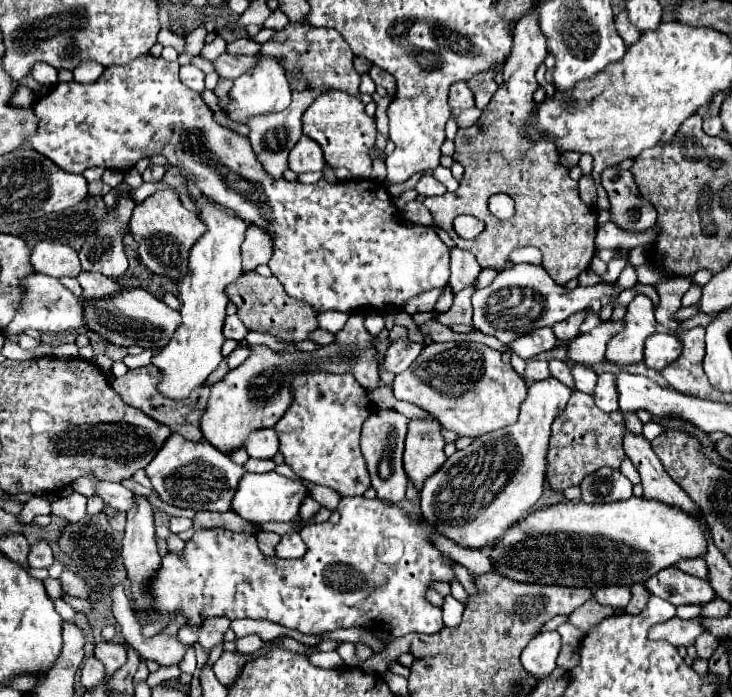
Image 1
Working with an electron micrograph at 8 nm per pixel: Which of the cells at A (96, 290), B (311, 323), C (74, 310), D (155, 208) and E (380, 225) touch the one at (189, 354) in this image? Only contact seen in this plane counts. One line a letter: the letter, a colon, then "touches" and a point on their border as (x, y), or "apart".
A: apart
B: touches (228, 285)
C: apart
D: touches (201, 236)
E: touches (210, 198)

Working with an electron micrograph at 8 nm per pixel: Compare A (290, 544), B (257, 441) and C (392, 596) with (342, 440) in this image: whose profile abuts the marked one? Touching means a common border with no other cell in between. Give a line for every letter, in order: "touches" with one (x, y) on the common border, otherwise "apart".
A: apart
B: touches (277, 437)
C: touches (353, 495)

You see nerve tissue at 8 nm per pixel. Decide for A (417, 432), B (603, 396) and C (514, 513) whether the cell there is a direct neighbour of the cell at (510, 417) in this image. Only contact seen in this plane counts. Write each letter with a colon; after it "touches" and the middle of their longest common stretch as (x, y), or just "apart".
A: touches (437, 421)
B: apart
C: touches (507, 425)

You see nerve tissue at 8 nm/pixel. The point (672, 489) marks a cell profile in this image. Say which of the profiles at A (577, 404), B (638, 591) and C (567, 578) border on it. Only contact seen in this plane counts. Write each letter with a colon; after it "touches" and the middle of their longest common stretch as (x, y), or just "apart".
A: touches (623, 442)
B: apart
C: touches (673, 507)

